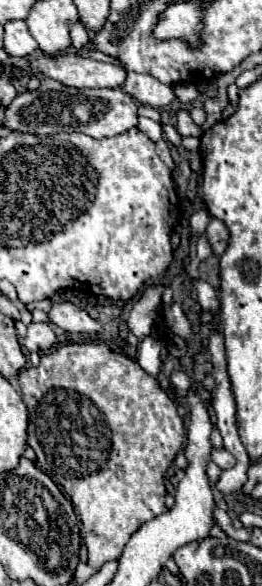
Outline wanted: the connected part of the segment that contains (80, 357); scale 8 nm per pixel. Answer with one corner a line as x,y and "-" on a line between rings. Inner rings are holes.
67,344
67,346
59,346
55,352
41,356
41,364
37,368
31,366
27,370
21,370
19,386
21,386
21,392
23,392
23,402
27,404
27,410
29,410
29,428
27,428
29,438
27,438
27,444
37,454
37,460
35,460
37,466
43,472
47,472
63,488
63,492
71,498
71,502
73,502
73,506
77,510
77,516
81,520
83,542
89,548
89,564
99,570
105,562
117,560
121,556
127,540
131,538
131,534
137,528
141,528
145,522
149,522
151,518
155,518
155,516
159,516
159,514
163,514
167,510
163,476
165,476
165,470
169,468
169,464
174,461
175,454
185,444
183,420
177,414
175,402
167,396
167,392
159,386
159,382
139,366
137,360
131,360
131,358
127,358
123,354
117,354
117,352
109,350
105,344

